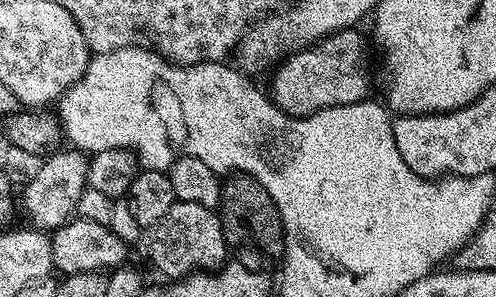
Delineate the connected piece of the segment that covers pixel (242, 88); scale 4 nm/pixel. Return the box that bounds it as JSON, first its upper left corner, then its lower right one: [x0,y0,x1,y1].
[57,47,268,177]

